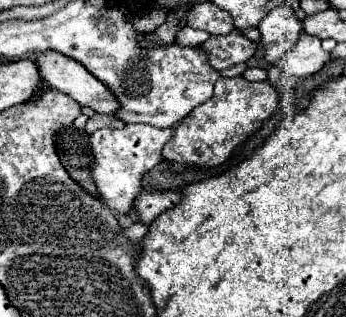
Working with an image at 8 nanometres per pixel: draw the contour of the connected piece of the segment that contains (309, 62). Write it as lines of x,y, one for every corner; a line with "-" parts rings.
303,35
301,43
297,43
297,47
293,47
293,51
289,51
289,55
285,55
285,59
277,63
277,67
285,69
293,77
307,79
319,73
327,63
329,63
329,53
323,51
321,39
313,35

